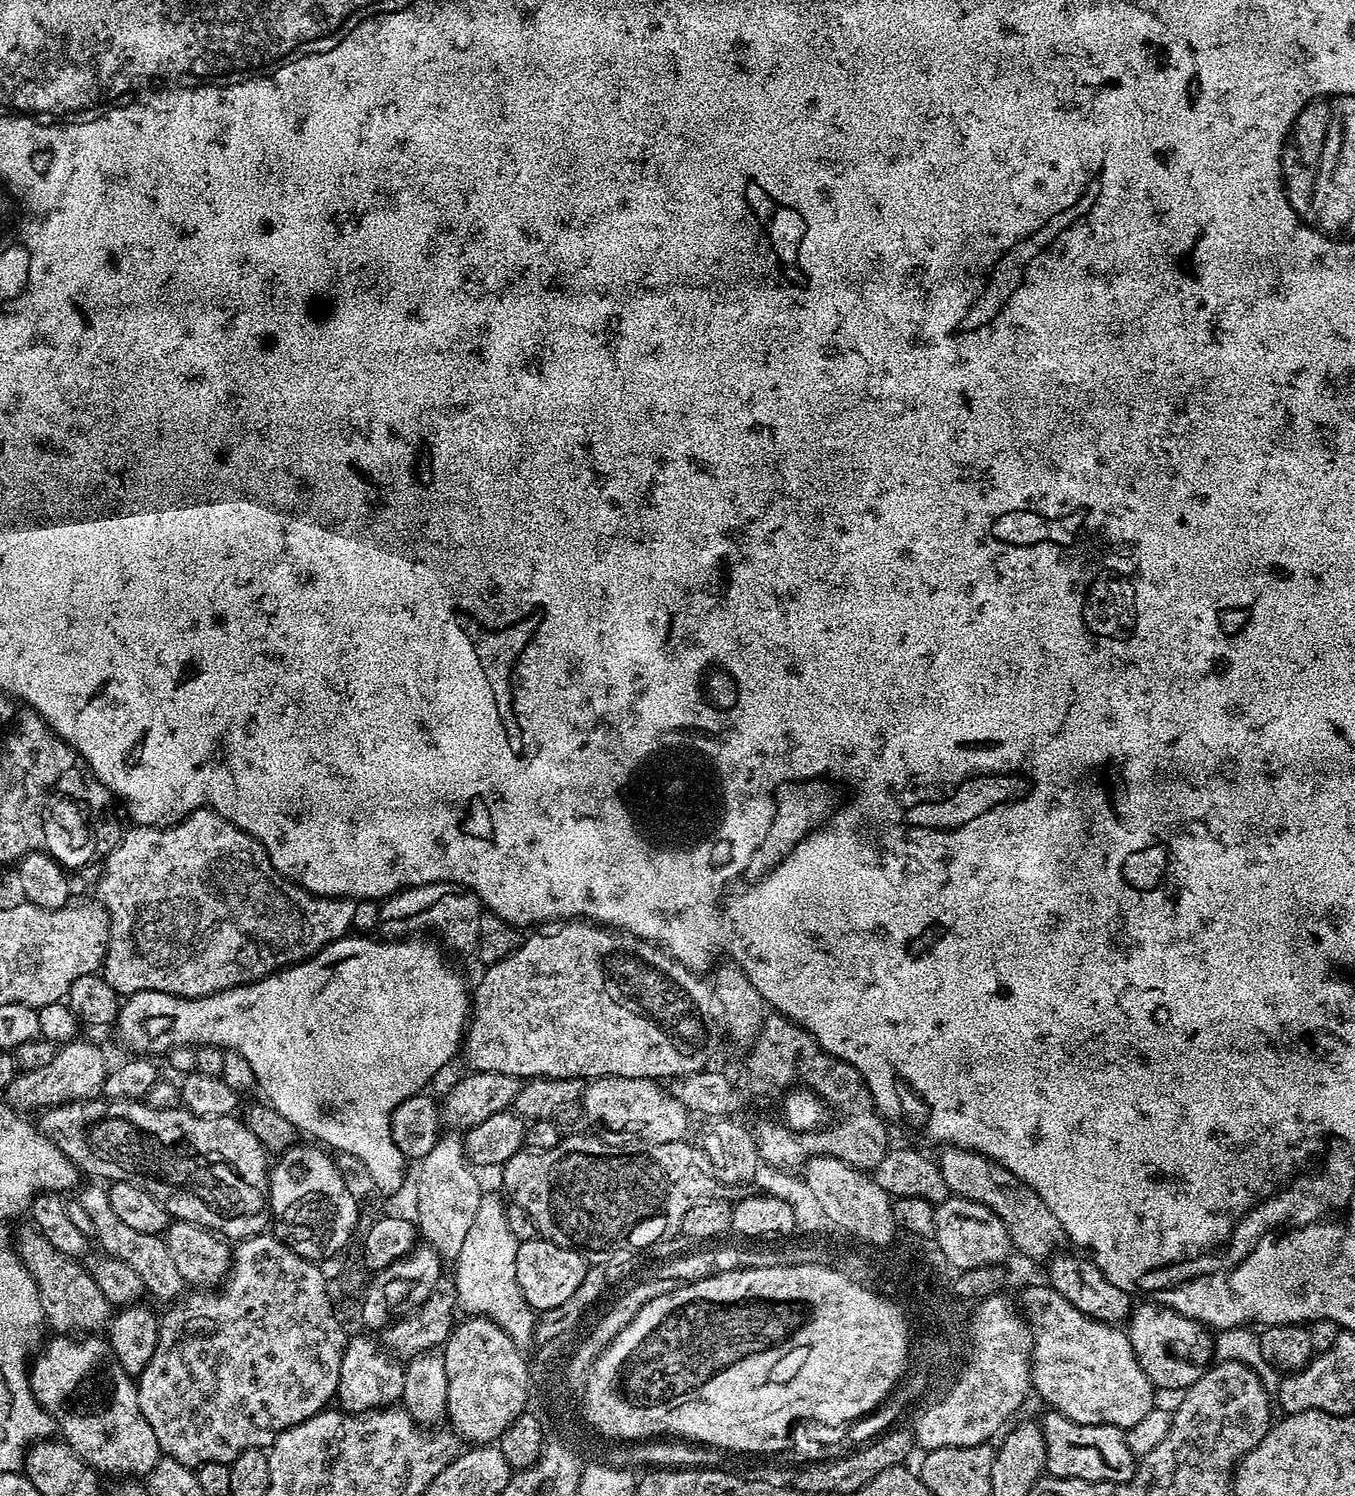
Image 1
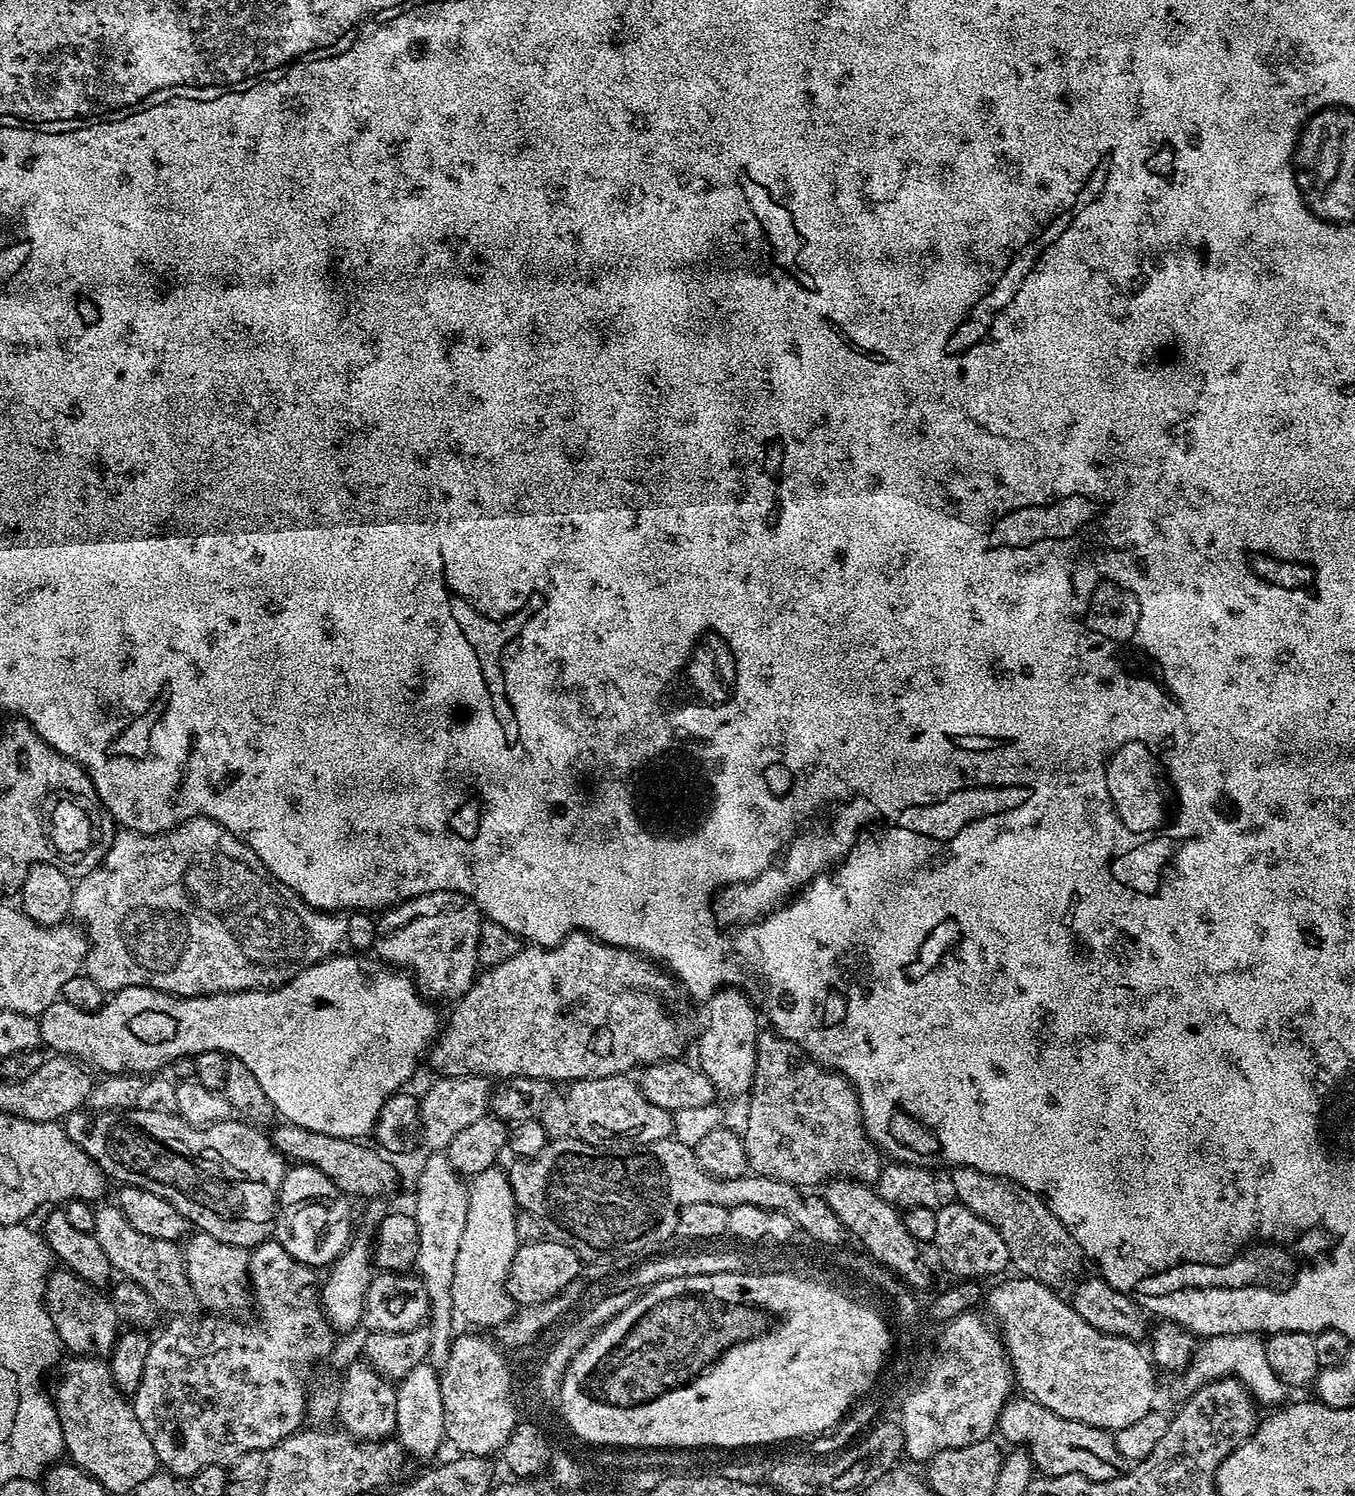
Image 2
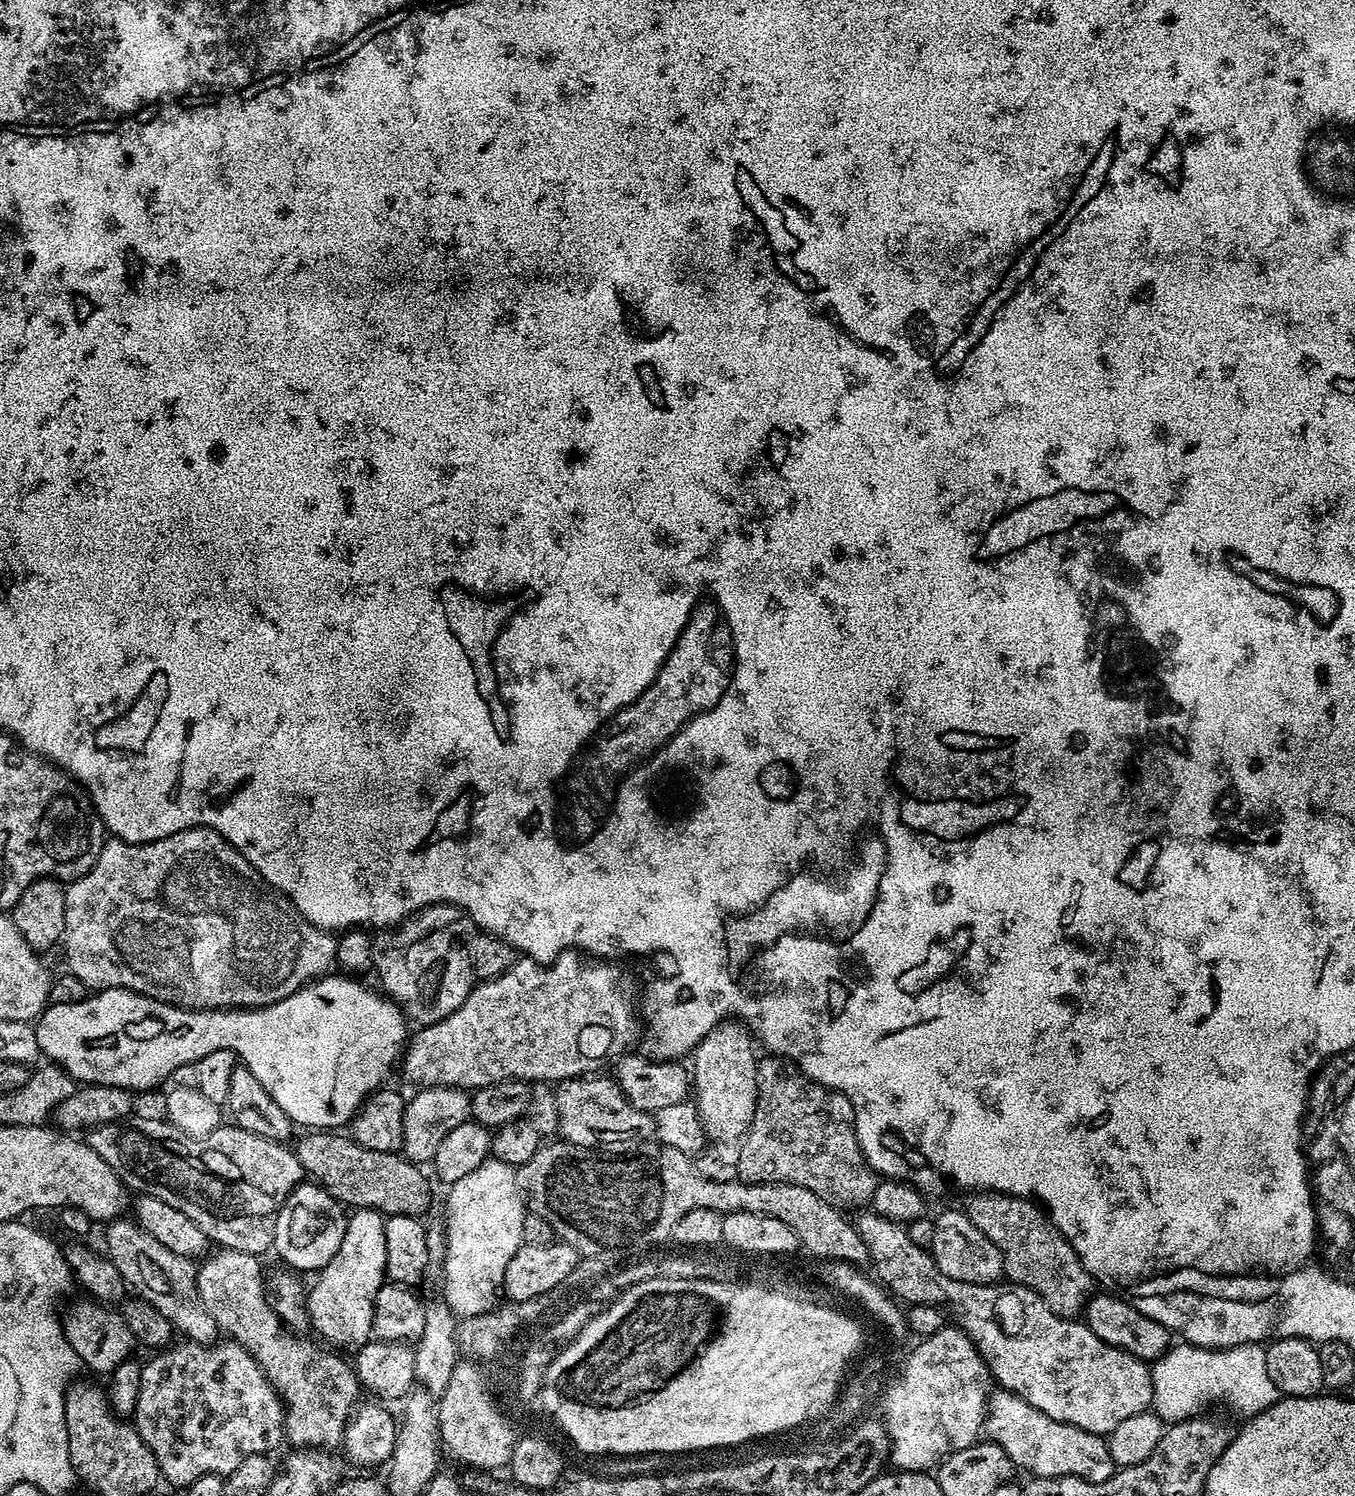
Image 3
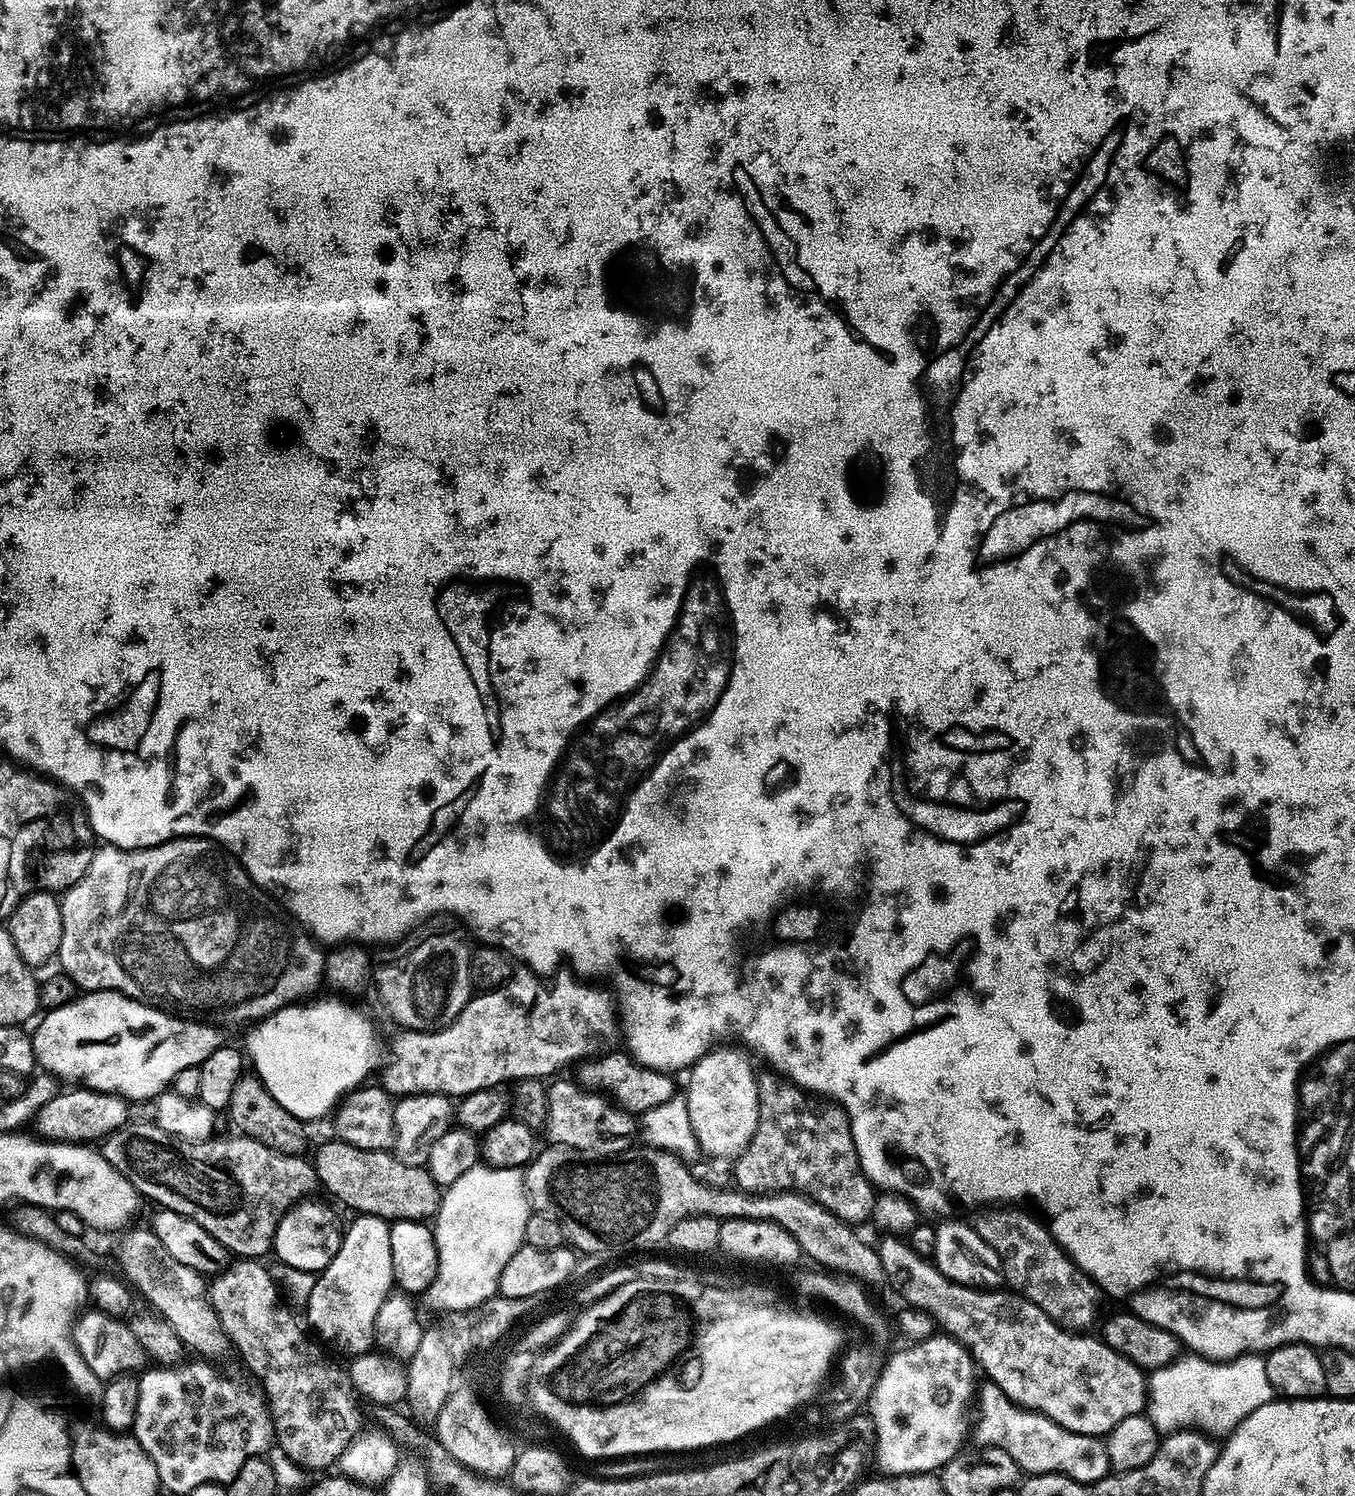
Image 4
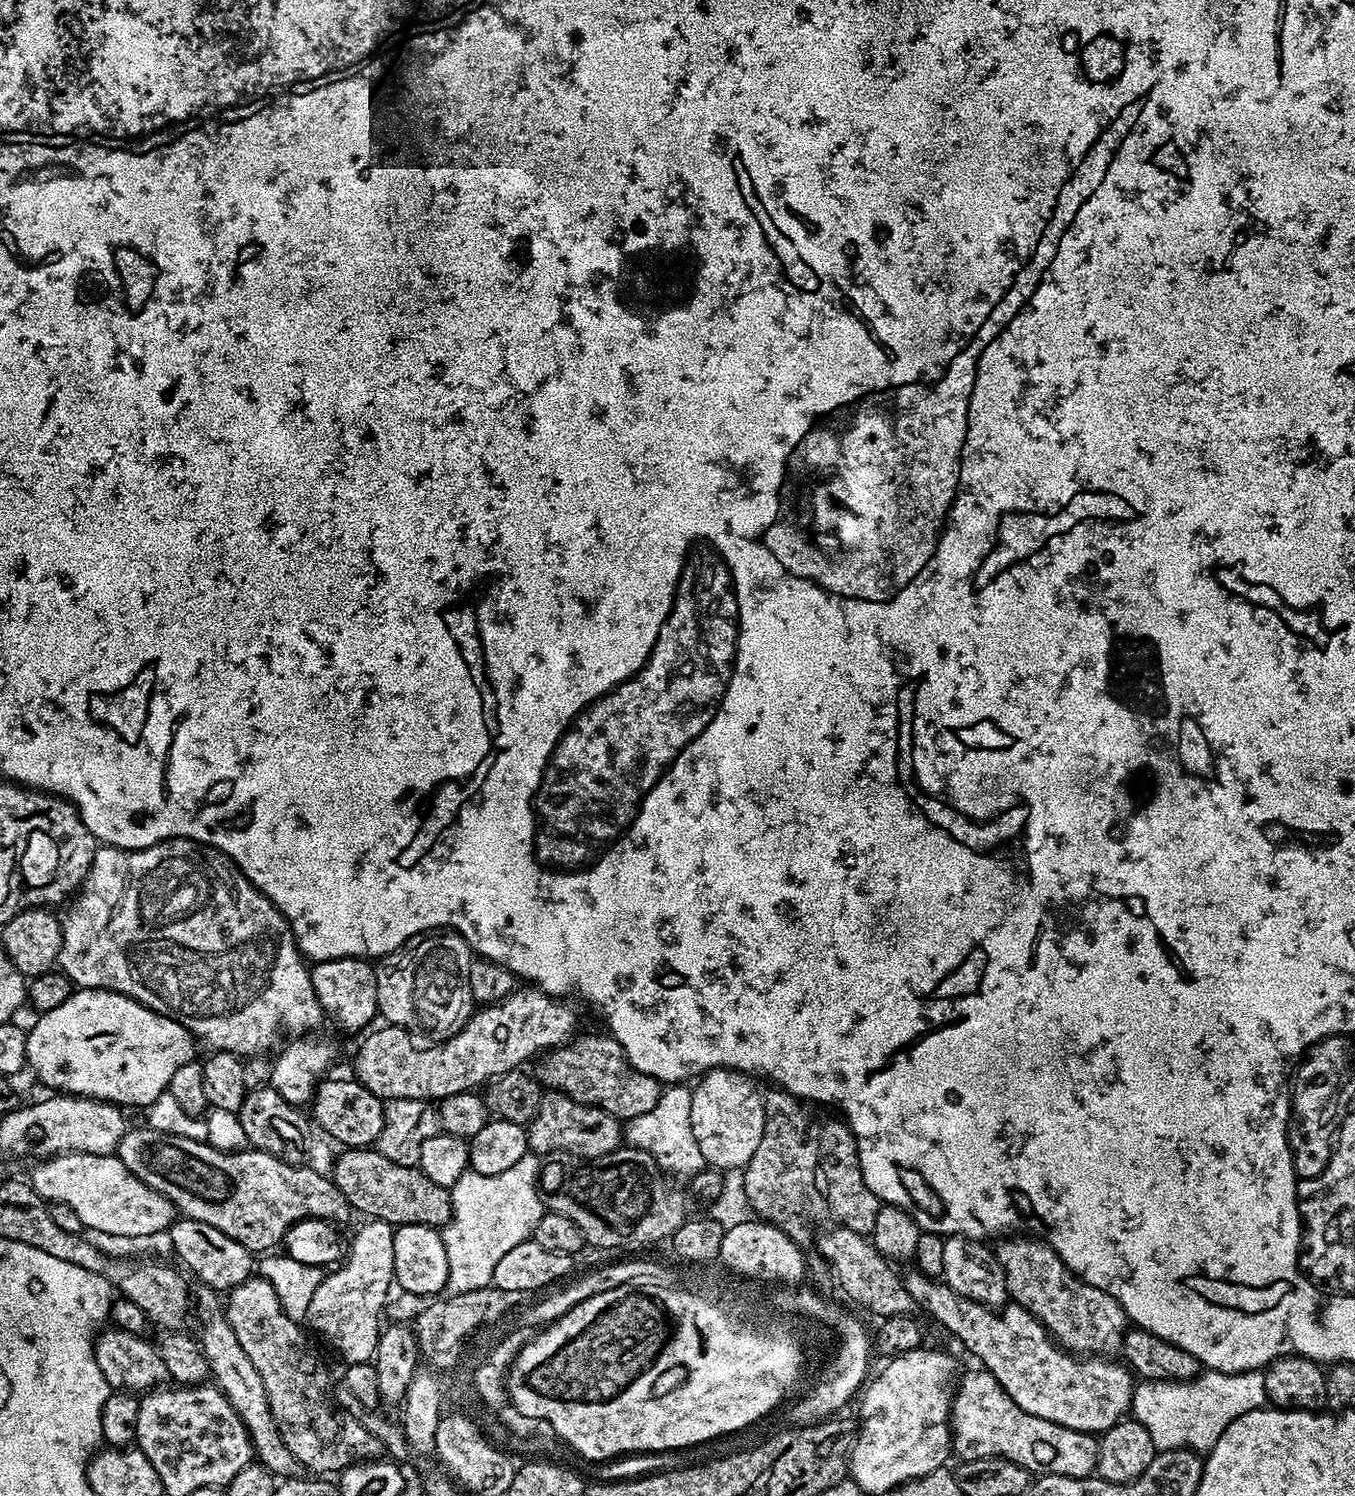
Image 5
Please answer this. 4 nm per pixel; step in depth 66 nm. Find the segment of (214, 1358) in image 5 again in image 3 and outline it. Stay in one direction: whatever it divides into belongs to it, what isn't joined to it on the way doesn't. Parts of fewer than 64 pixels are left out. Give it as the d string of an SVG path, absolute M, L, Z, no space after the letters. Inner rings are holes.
M117 1218L107 1225L104 1244L108 1259L114 1262L118 1274L129 1285L137 1288L143 1299L149 1300L157 1310L172 1323L173 1329L180 1332L193 1344L210 1344L217 1339L218 1329L214 1318L209 1314L200 1297L196 1285L197 1265L185 1256L166 1250L158 1238L146 1234L140 1225L131 1219Z

